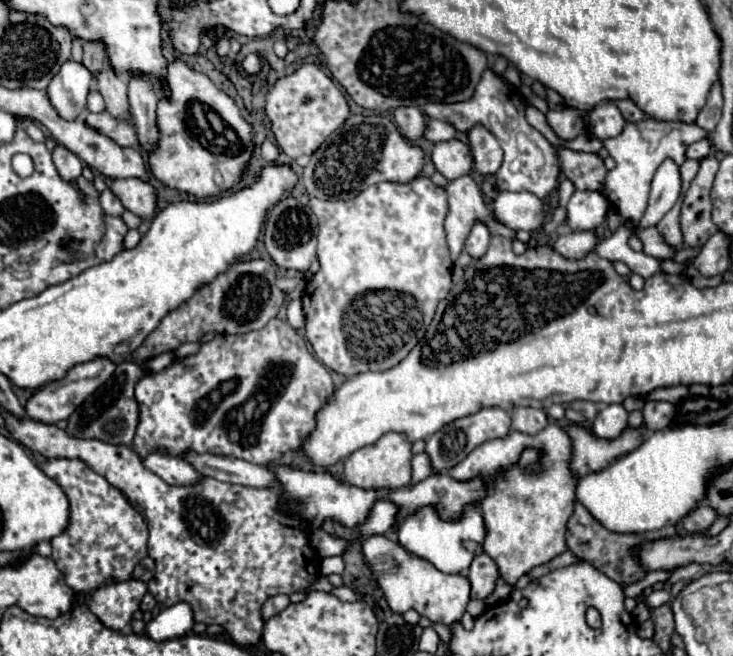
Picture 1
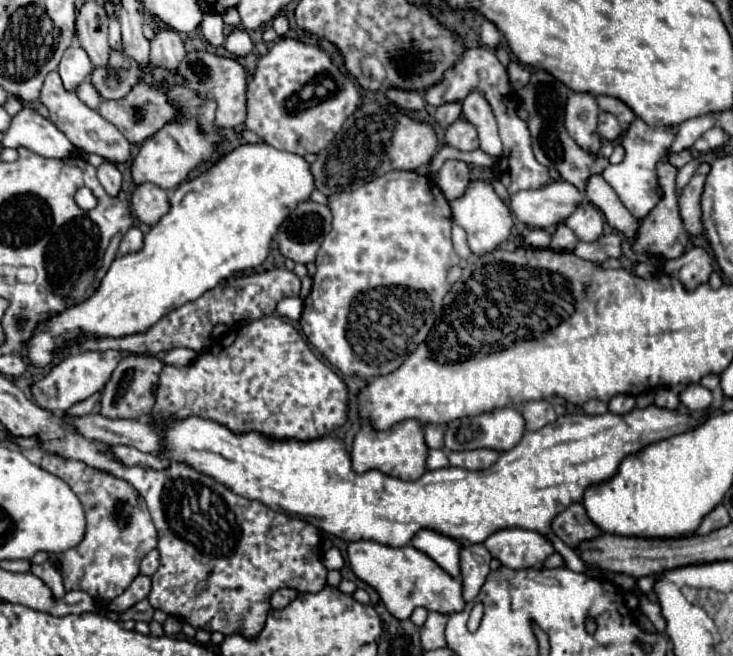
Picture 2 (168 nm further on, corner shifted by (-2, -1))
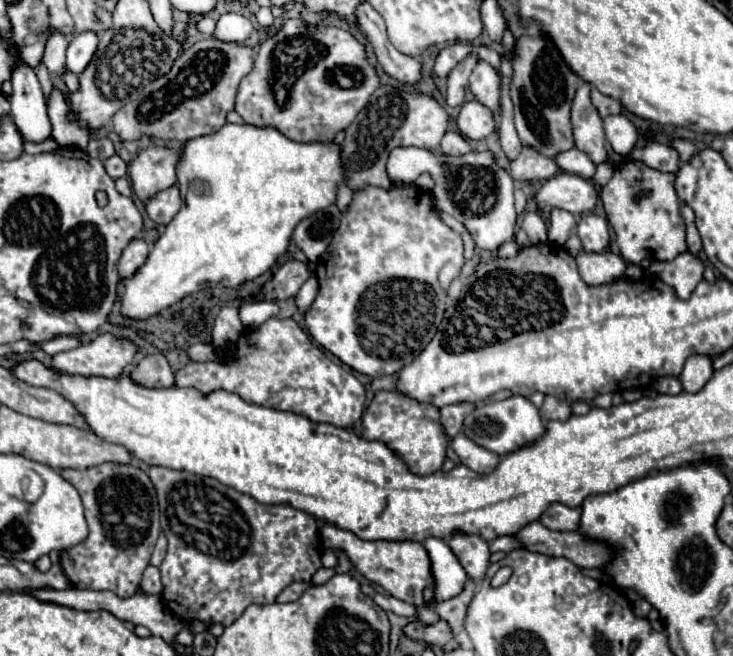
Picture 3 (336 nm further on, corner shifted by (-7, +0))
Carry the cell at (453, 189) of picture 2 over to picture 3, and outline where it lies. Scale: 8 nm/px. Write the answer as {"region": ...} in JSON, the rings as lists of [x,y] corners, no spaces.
{"region":[[[448,130],[440,142],[440,150],[444,154],[452,154],[452,156],[460,156],[460,154],[466,154],[472,150],[470,142],[466,140],[466,136],[462,136],[460,132],[454,132],[454,130]]]}

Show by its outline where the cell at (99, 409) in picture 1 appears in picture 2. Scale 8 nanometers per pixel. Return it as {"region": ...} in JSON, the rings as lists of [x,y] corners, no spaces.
{"region":[[[149,355],[123,357],[117,369],[113,371],[109,383],[101,391],[99,413],[103,413],[103,417],[123,417],[123,419],[147,417],[153,407],[153,389],[157,385],[161,369],[163,369],[163,363],[157,357],[149,357]]]}

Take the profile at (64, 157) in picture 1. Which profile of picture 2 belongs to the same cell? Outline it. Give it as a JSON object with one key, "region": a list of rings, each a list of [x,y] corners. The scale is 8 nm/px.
{"region":[[[27,107],[13,117],[1,147],[27,147],[51,159],[67,159],[75,153],[73,143],[51,121]]]}

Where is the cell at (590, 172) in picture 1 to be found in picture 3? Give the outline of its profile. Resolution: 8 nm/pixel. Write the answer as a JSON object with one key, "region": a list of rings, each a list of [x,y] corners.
{"region":[[[542,32],[520,36],[514,44],[510,98],[514,104],[514,122],[524,146],[532,146],[540,154],[552,158],[574,146],[570,126],[570,104],[578,88],[580,76],[566,64],[556,44]]]}

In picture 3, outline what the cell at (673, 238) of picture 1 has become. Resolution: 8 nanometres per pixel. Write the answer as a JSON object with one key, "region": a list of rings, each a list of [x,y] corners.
{"region":[[[624,160],[616,164],[612,180],[602,188],[600,198],[610,226],[616,232],[620,254],[626,262],[640,264],[644,258],[674,260],[686,252],[686,224],[678,210],[678,196],[674,192],[674,174],[656,172],[642,162]]]}

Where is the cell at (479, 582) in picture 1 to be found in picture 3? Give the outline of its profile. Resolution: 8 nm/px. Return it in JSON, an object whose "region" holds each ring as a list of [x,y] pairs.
{"region":[[[456,532],[456,536],[448,536],[448,546],[460,560],[466,574],[472,580],[480,582],[484,578],[488,562],[490,562],[488,544],[484,540],[480,540],[480,536],[468,536],[464,532]]]}

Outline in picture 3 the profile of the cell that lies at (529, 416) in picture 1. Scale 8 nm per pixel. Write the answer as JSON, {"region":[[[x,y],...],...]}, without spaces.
{"region":[[[546,396],[542,404],[542,418],[548,420],[568,420],[572,416],[572,408],[566,400],[560,400],[556,396]]]}

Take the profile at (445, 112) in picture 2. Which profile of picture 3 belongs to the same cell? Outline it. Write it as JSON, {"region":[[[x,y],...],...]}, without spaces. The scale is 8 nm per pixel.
{"region":[[[468,54],[448,76],[448,94],[446,94],[446,104],[448,106],[458,106],[466,100],[466,88],[468,88],[468,76],[474,68],[476,54]]]}

